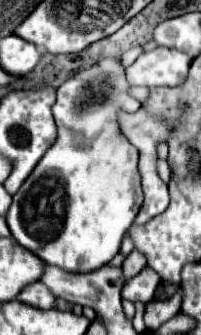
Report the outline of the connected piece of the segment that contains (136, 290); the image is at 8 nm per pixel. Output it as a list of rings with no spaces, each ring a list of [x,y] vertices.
[[[148,265],[134,277],[130,277],[124,287],[122,287],[122,299],[132,301],[132,303],[148,303],[154,297],[156,287],[160,285],[160,277],[156,275],[156,271],[152,271]]]

